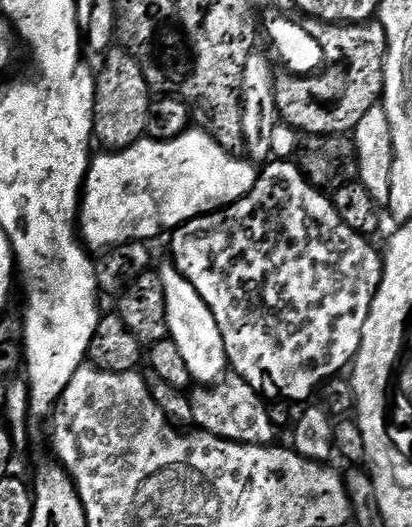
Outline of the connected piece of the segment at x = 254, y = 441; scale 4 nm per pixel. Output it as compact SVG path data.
M230 375L213 387L198 387L189 394L194 420L199 430L241 445L275 444L274 421L266 405L243 377Z

